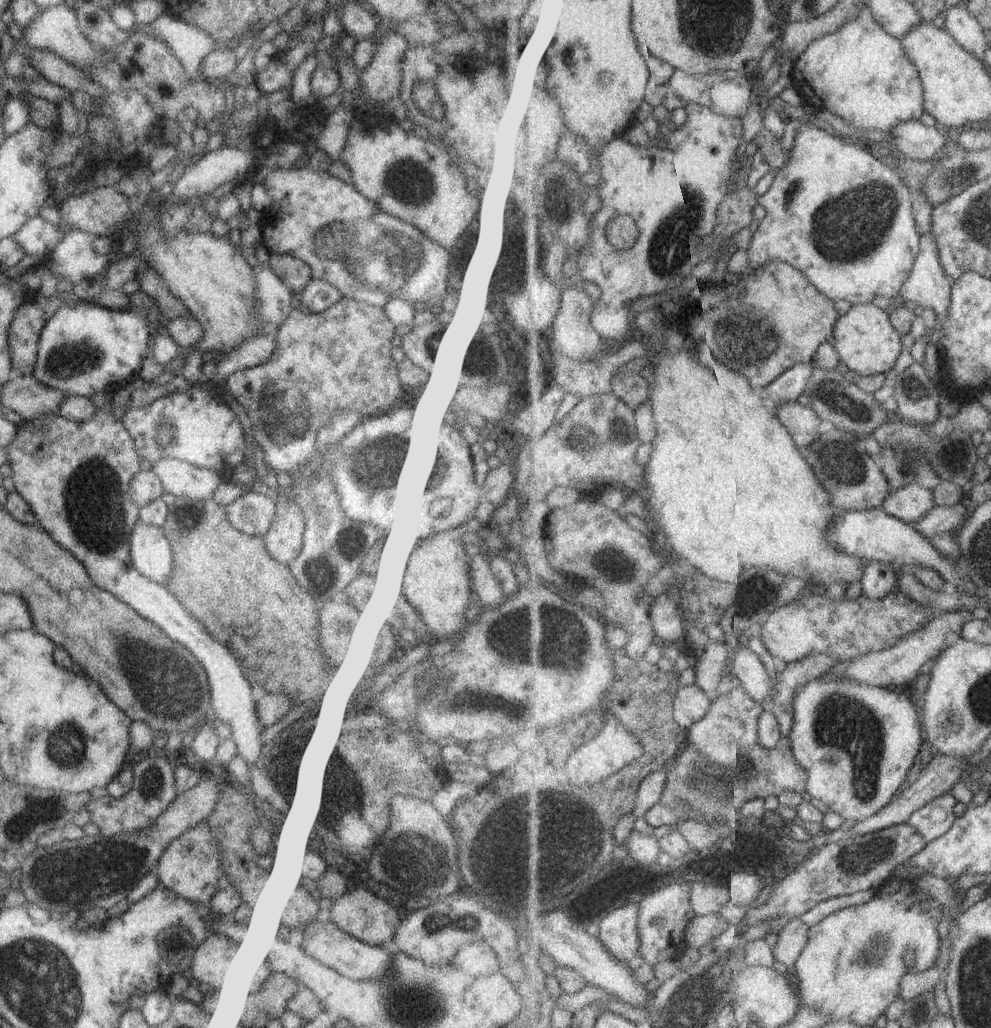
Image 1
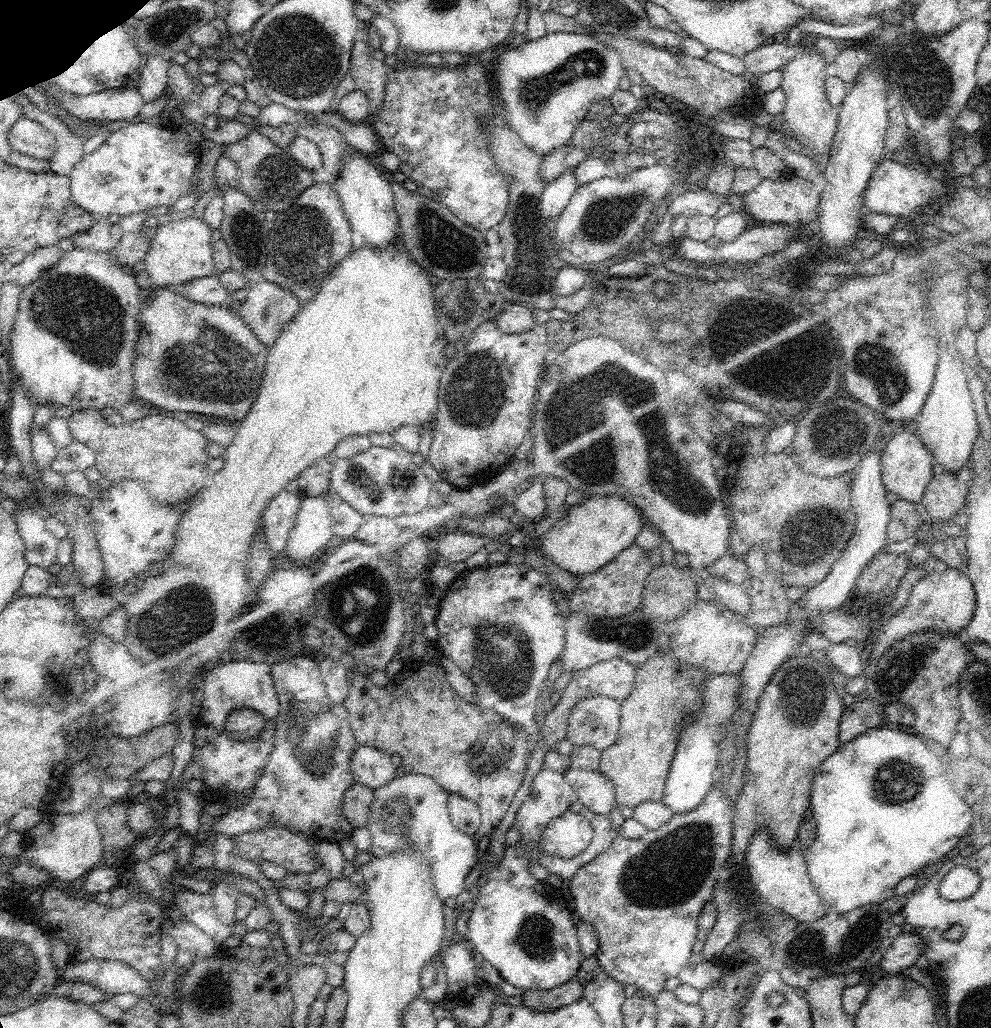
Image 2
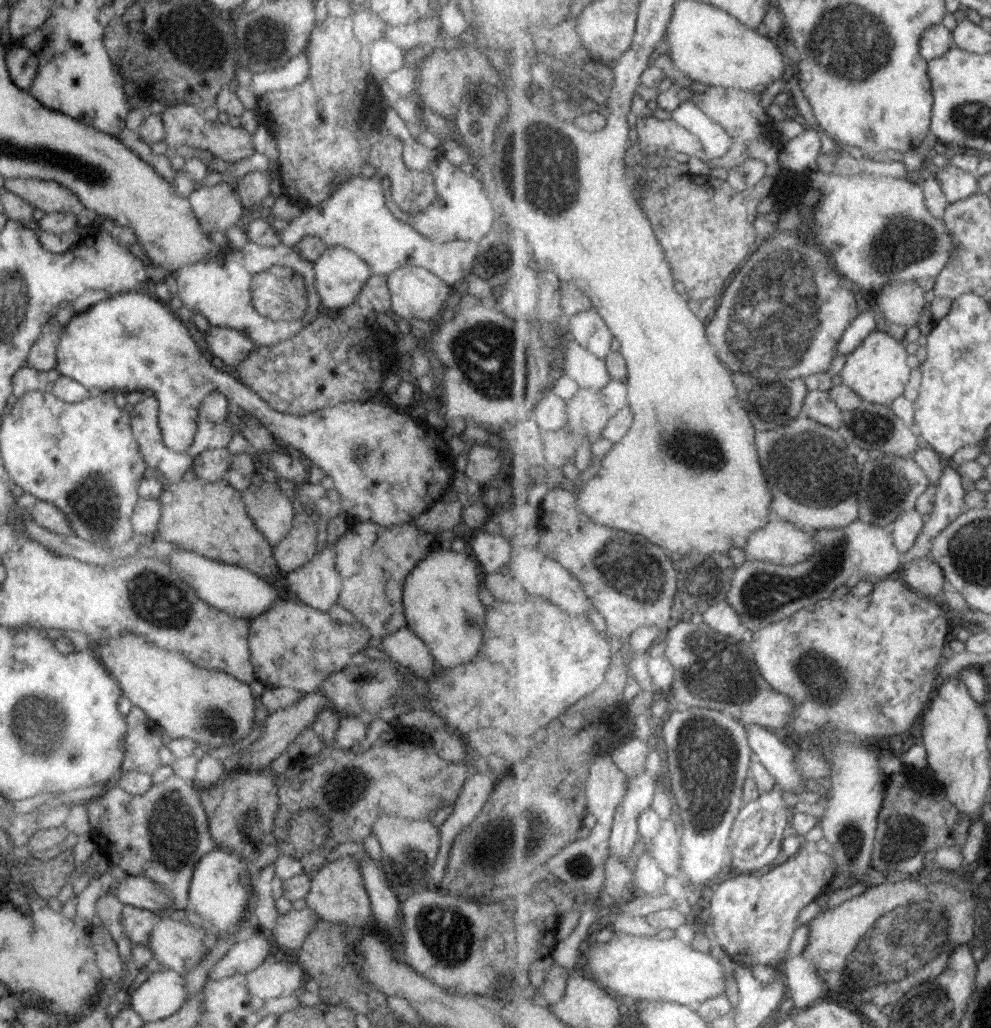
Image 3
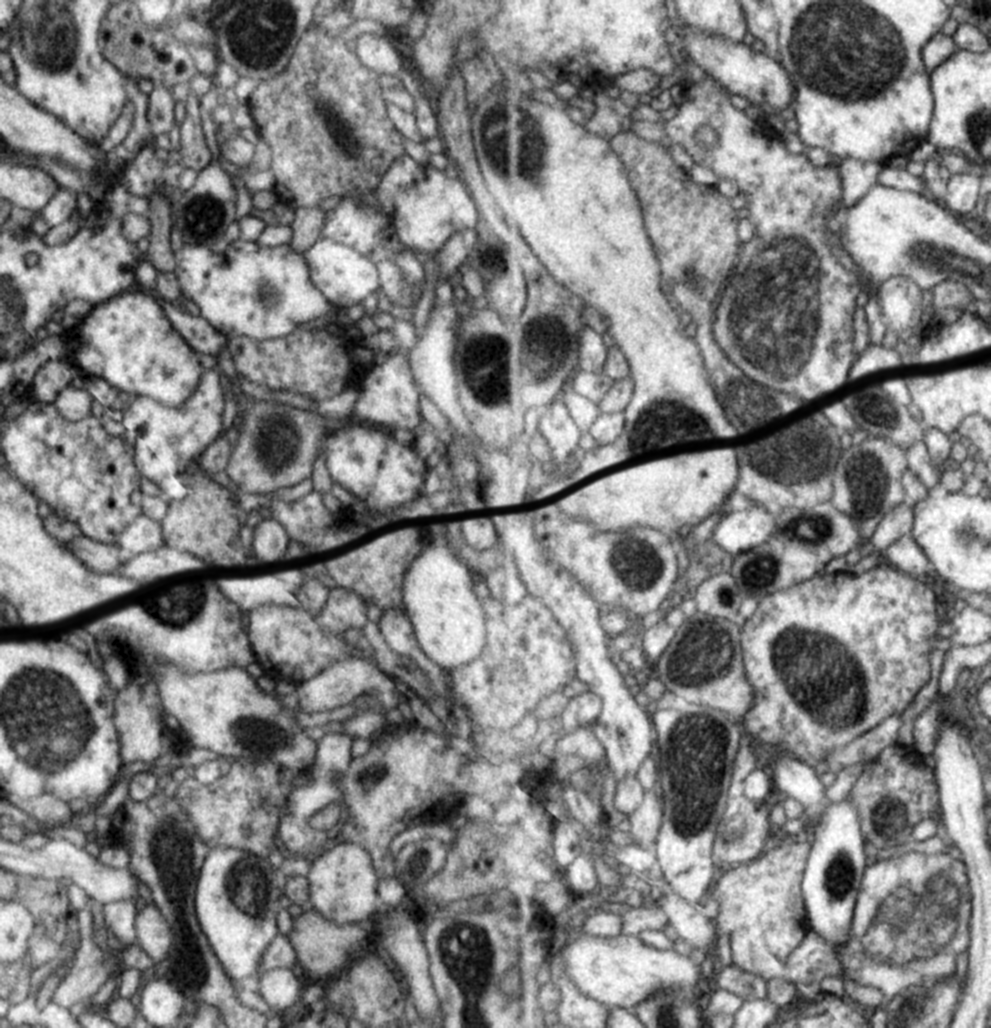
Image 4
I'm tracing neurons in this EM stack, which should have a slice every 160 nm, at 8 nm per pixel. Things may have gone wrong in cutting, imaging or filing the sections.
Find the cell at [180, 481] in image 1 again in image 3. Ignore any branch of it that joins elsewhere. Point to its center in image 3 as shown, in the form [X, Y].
[211, 465]

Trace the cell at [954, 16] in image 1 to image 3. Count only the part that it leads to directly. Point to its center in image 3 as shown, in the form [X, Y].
[970, 37]

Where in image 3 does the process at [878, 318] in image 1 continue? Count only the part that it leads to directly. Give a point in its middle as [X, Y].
[878, 370]

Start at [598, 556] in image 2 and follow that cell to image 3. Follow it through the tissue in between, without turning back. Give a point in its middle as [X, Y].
[441, 605]

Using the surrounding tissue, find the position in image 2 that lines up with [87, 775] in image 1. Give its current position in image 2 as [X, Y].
[908, 751]

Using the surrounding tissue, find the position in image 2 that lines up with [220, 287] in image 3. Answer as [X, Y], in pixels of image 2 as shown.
[424, 864]

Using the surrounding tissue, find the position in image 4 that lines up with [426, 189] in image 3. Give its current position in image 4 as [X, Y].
[419, 186]

